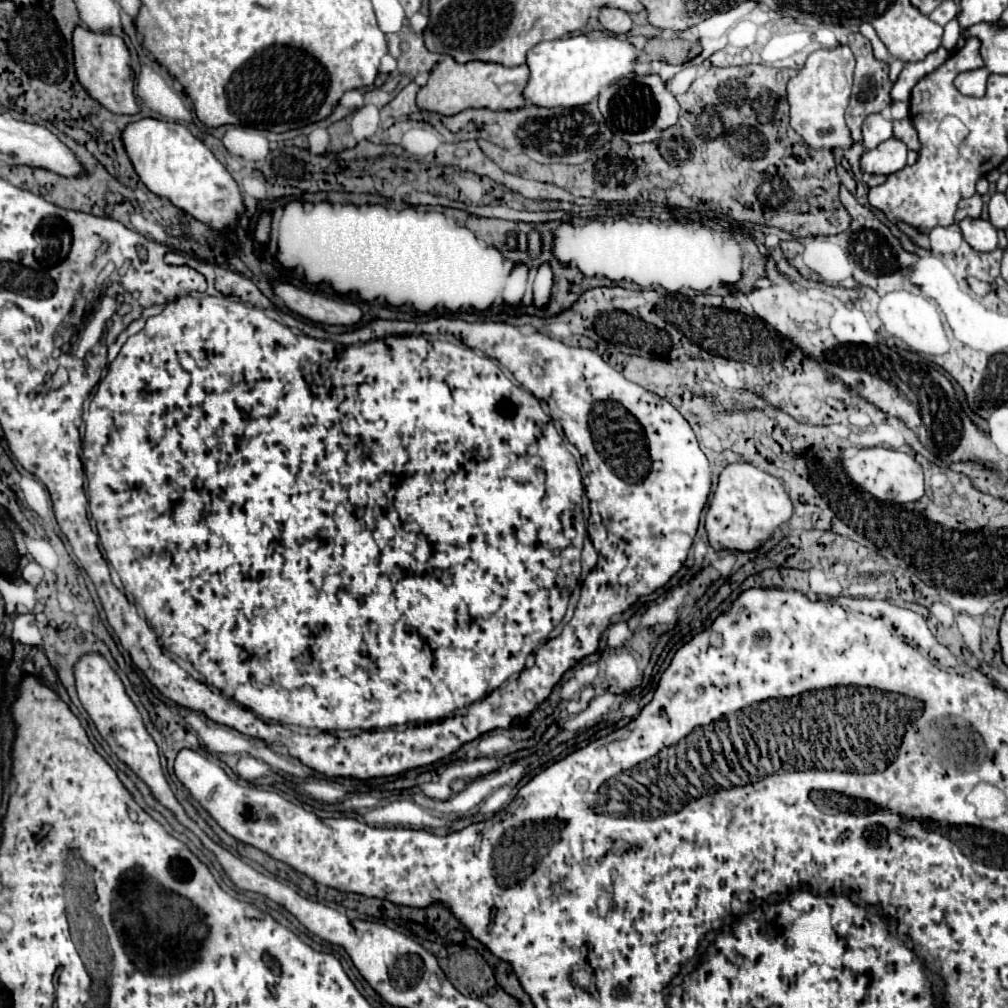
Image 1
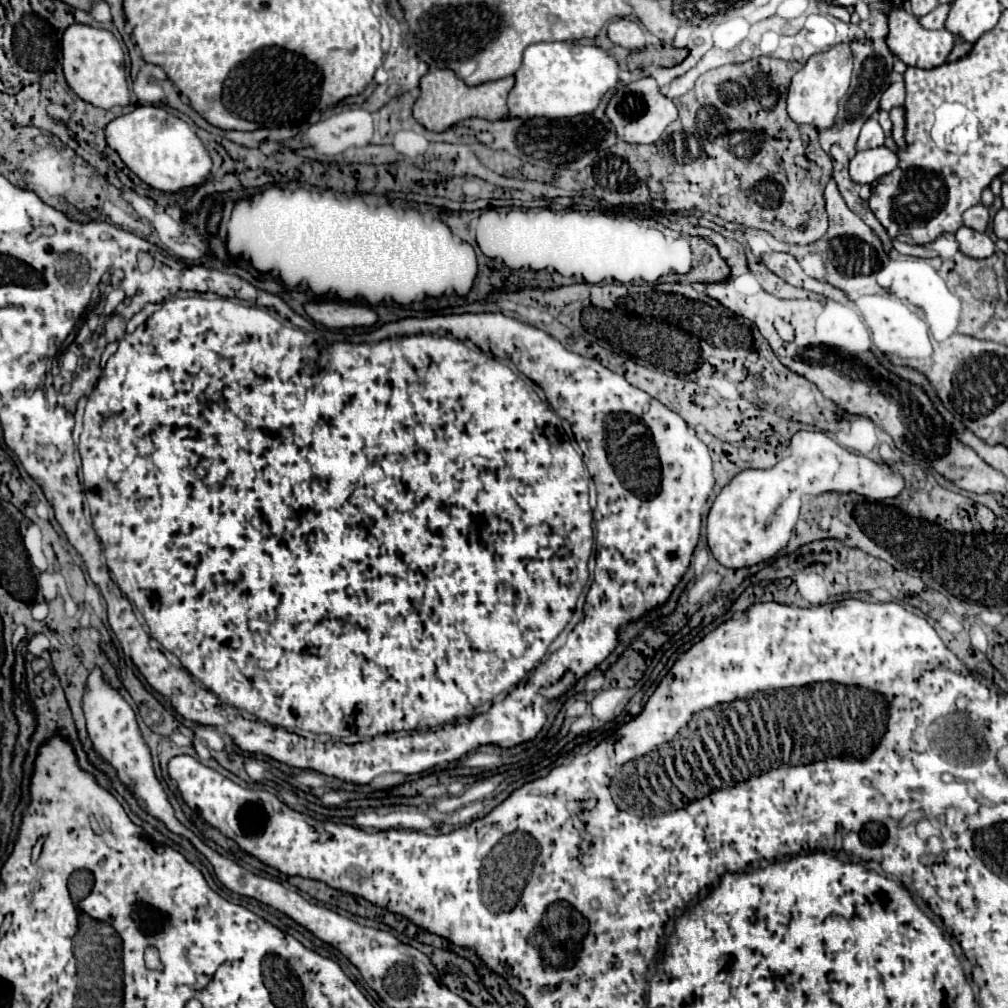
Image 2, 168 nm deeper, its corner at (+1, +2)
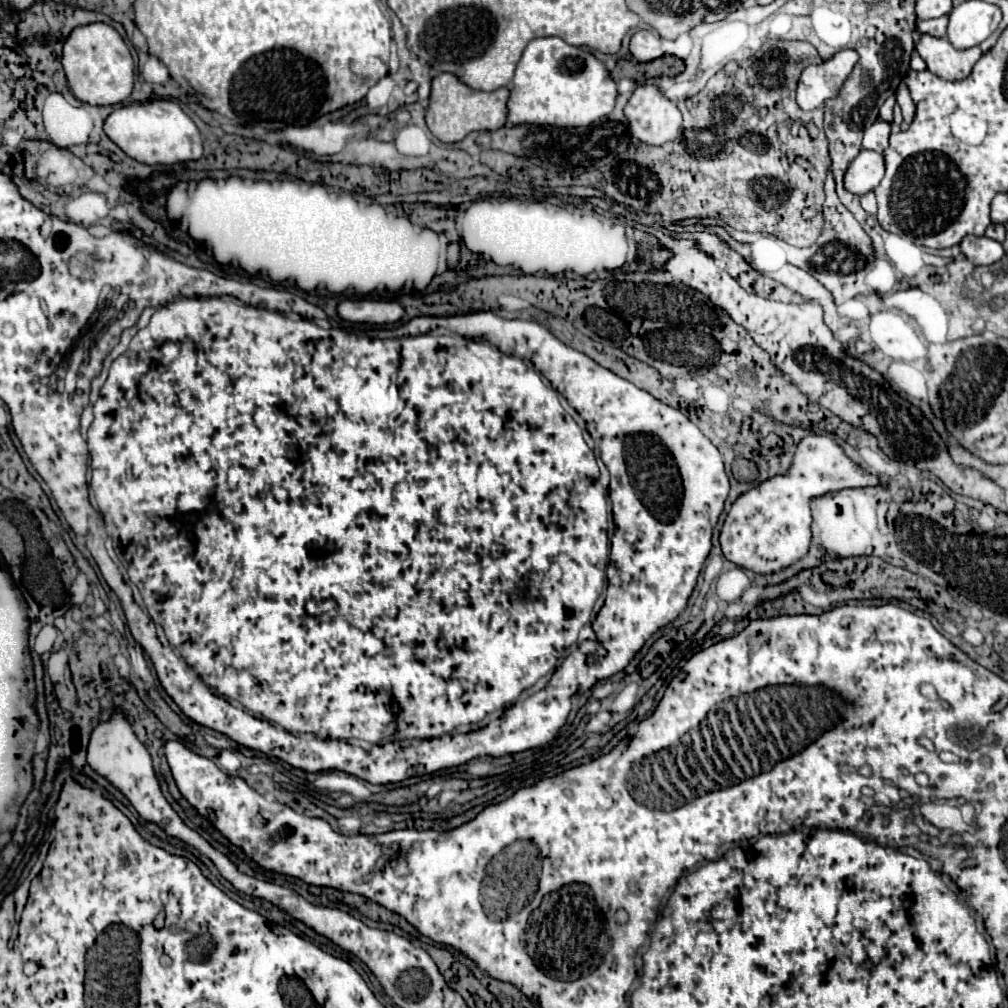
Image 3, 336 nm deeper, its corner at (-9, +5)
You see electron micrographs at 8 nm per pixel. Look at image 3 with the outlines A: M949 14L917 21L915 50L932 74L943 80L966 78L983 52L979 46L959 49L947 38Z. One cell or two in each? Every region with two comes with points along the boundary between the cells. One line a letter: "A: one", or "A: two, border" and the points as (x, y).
A: two, border (918, 33), (925, 32), (934, 36), (946, 37)

